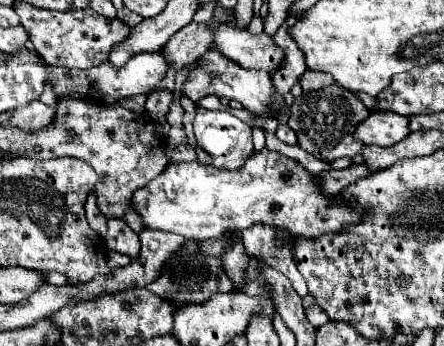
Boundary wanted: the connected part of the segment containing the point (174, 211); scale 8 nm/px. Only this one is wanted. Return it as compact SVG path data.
M269 149L253 153L241 171L219 171L213 165L193 163L169 163L165 171L147 183L143 189L137 189L131 195L131 209L141 217L145 227L181 235L185 239L213 239L223 235L227 229L247 229L255 223L265 223L271 227L281 227L293 237L319 237L323 233L339 231L351 223L359 223L365 213L353 205L329 205L333 197L323 195L313 183L313 175L305 171L297 161L289 157L273 157Z

